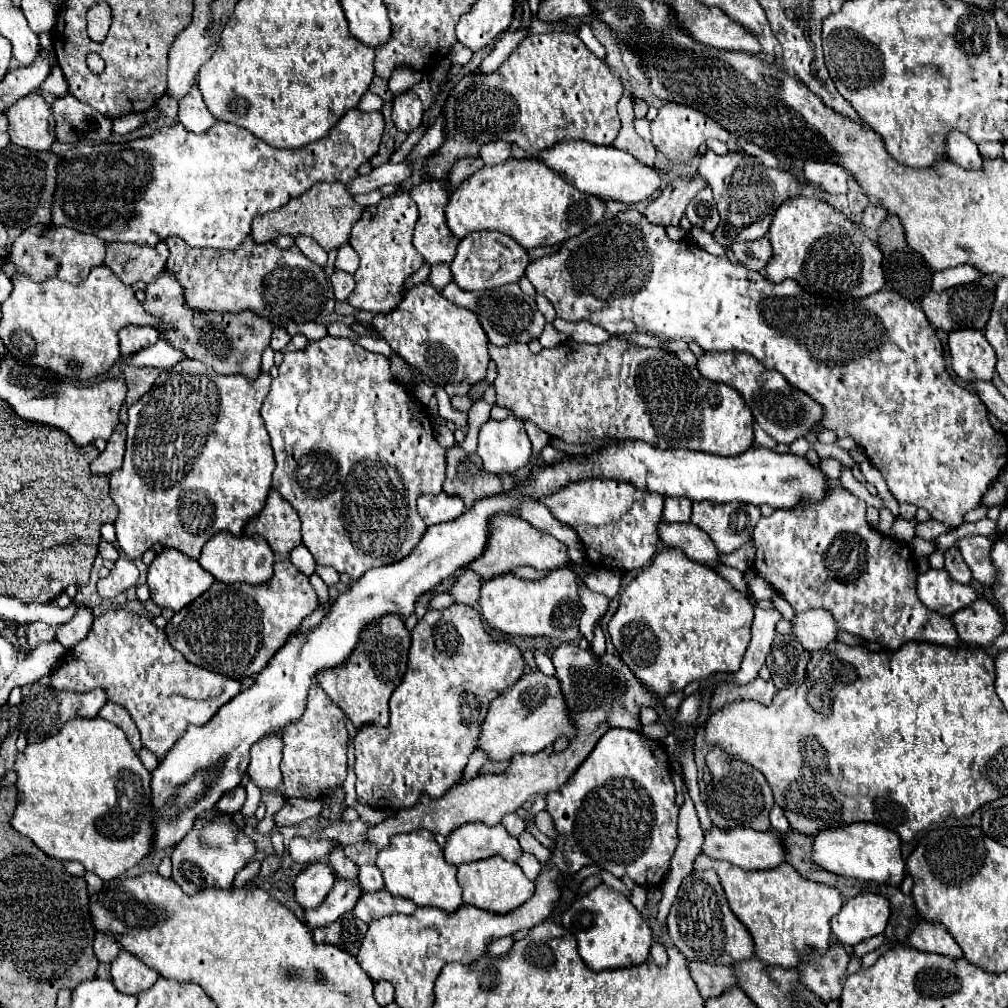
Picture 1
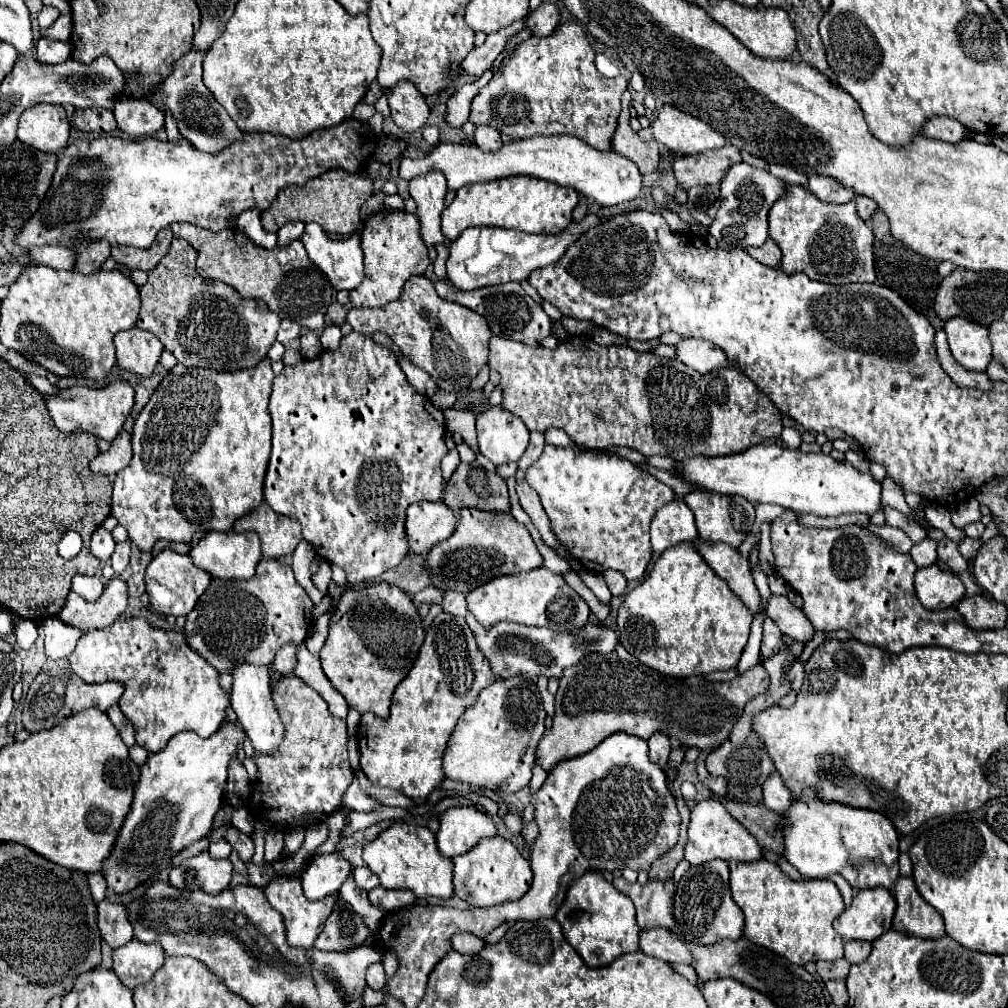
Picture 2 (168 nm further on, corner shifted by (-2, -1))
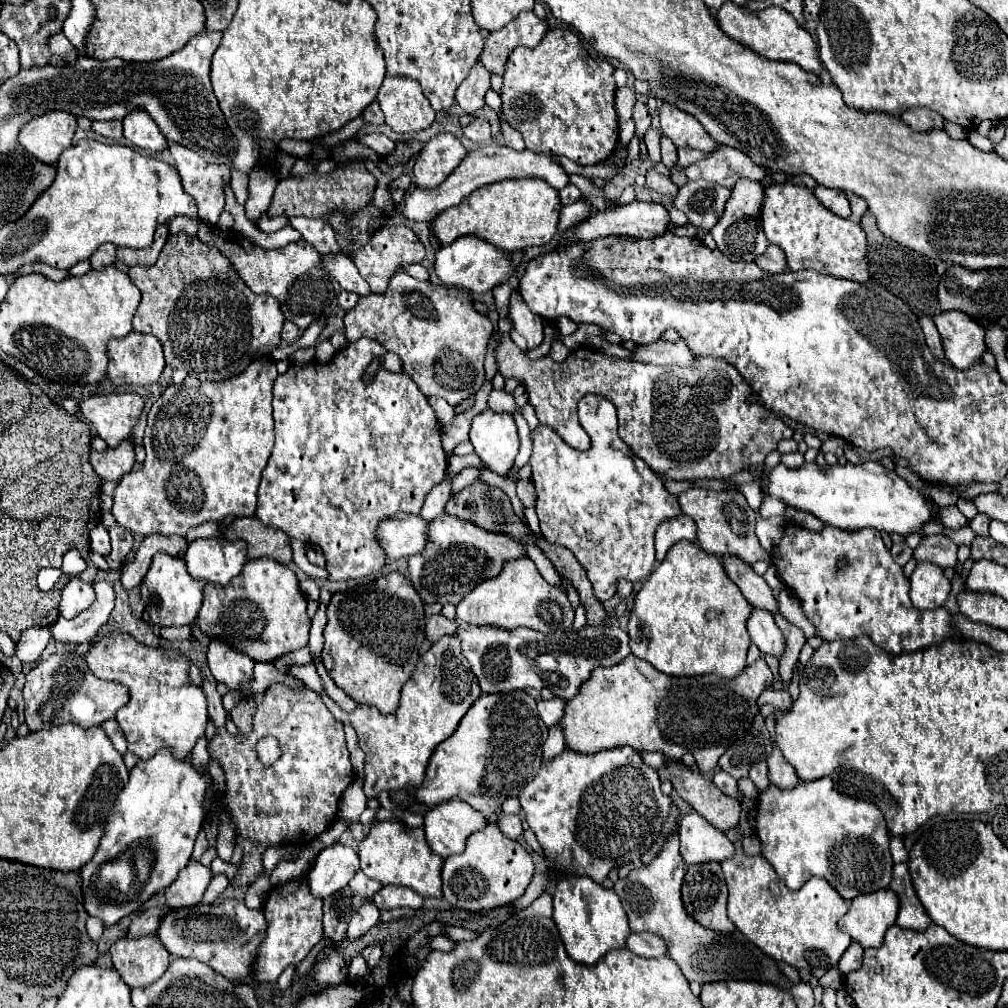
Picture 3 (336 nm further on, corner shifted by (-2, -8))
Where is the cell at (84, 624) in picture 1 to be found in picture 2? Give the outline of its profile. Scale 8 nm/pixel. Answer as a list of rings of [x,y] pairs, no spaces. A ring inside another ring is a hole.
[[[113,577],[103,595],[95,603],[87,603],[75,593],[67,595],[67,603],[59,613],[61,621],[69,623],[83,633],[109,627],[127,607],[127,585],[119,577]]]

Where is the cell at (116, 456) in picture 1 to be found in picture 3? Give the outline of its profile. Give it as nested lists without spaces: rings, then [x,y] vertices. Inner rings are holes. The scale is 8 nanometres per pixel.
[[[125,440],[117,448],[107,448],[103,452],[91,452],[91,466],[101,480],[121,480],[131,472],[135,464],[133,442]]]

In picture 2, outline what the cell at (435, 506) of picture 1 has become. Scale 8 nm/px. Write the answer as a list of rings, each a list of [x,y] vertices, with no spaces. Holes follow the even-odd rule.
[[[419,501],[409,505],[407,535],[413,553],[427,553],[435,543],[449,539],[457,527],[457,515],[443,501]]]

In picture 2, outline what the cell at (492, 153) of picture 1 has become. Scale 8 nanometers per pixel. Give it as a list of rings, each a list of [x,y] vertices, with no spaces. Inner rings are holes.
[[[477,127],[475,129],[475,145],[481,151],[493,153],[503,145],[503,141],[501,141],[499,131],[493,131],[493,127]]]

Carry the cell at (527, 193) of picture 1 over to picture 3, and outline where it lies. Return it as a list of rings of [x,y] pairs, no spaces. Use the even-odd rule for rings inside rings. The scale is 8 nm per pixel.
[[[509,178],[473,190],[459,206],[443,210],[431,224],[439,244],[449,244],[459,236],[473,234],[499,250],[515,252],[529,246],[545,246],[557,232],[561,202],[555,188],[541,178]]]

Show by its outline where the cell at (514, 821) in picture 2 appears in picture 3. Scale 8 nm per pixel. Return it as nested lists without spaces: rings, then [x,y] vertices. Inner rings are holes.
[[[503,814],[503,816],[499,816],[499,828],[503,830],[503,834],[505,836],[509,836],[509,838],[513,838],[513,840],[517,840],[521,834],[523,834],[523,828],[521,828],[521,818],[519,816],[515,816],[515,814]]]

